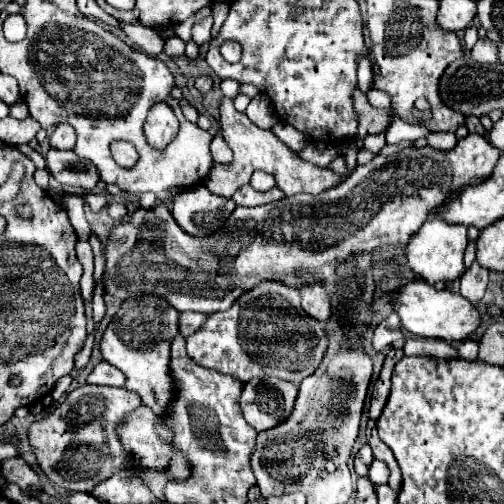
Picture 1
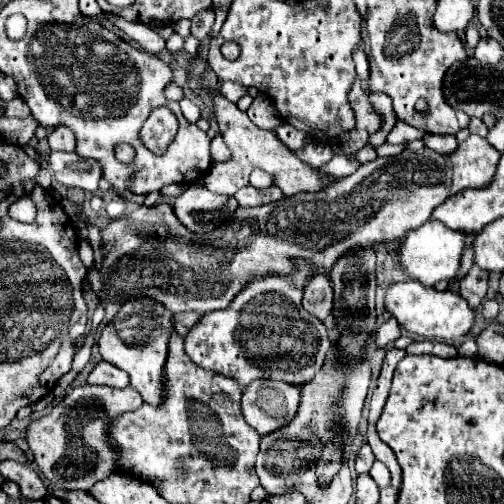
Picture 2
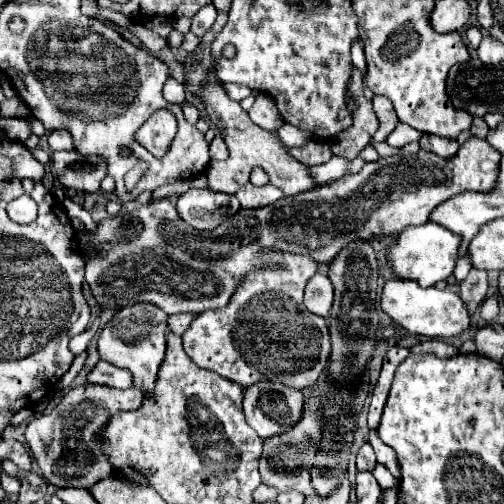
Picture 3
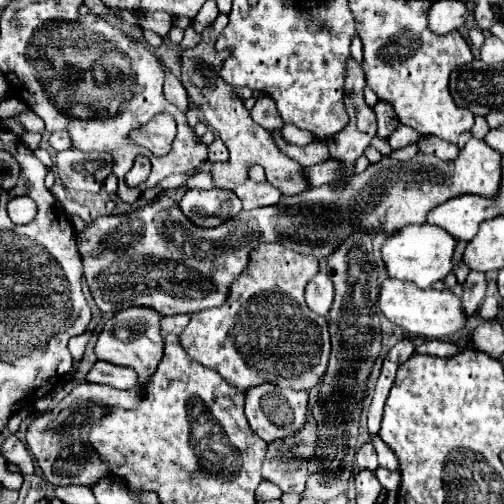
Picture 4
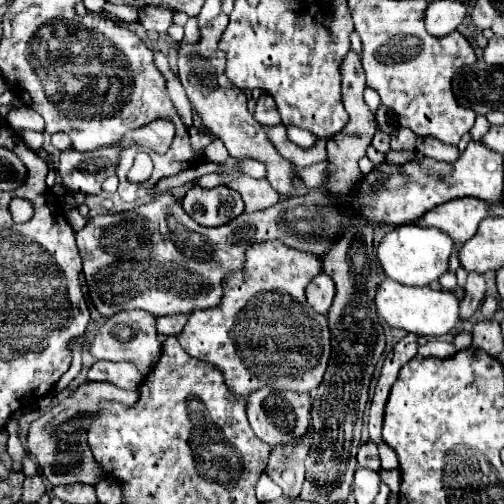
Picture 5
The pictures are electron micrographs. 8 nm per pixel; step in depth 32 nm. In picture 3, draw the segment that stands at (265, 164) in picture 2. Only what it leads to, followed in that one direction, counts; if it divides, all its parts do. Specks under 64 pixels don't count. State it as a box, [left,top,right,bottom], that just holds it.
[184,78,314,196]

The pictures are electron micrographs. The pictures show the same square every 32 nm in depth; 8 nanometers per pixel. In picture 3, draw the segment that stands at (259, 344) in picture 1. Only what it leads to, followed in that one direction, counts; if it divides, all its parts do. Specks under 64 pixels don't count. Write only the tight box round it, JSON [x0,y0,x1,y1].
[182,250,330,390]

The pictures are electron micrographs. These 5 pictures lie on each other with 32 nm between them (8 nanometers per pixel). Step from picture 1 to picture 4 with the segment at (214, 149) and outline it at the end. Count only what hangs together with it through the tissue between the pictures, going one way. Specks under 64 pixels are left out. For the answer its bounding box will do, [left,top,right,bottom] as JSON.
[208,136,228,162]

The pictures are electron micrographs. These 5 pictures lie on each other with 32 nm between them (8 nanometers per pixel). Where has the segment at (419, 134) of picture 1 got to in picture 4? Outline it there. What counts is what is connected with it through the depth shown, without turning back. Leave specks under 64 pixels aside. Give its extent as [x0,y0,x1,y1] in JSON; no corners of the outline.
[390,124,420,150]

